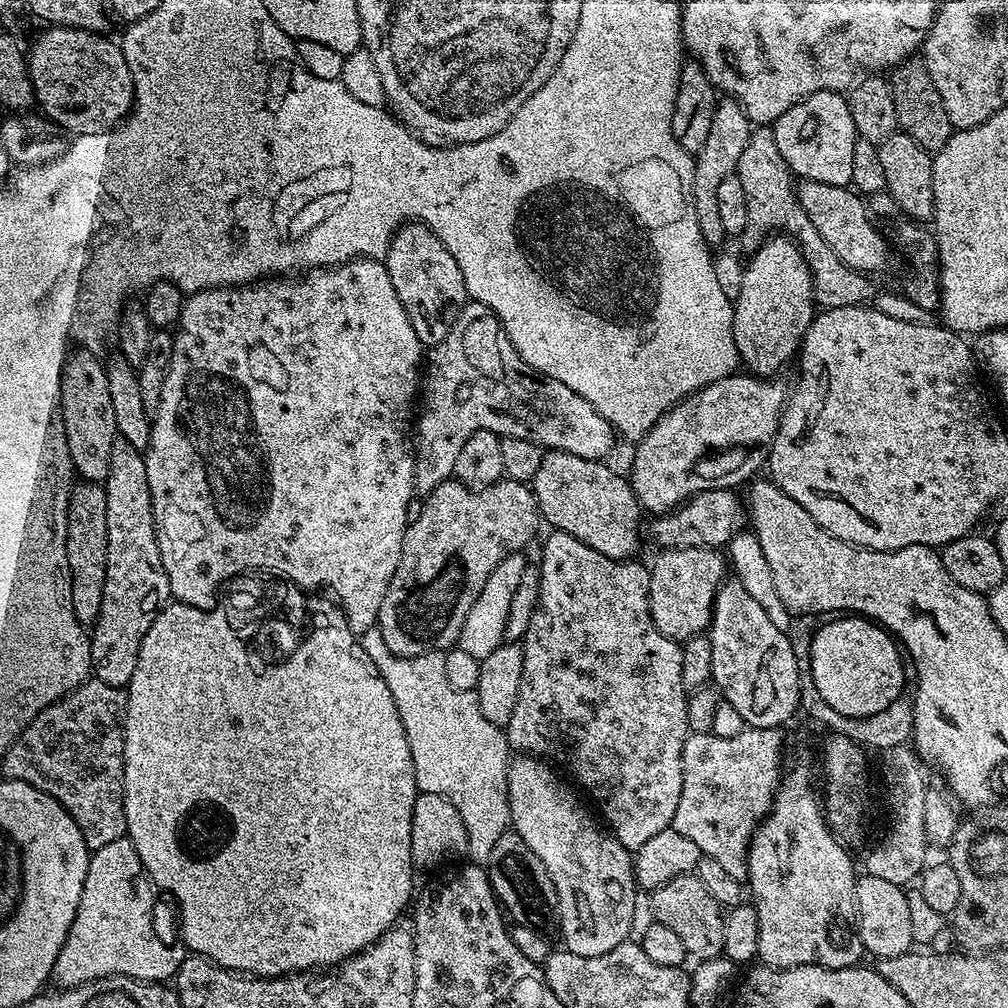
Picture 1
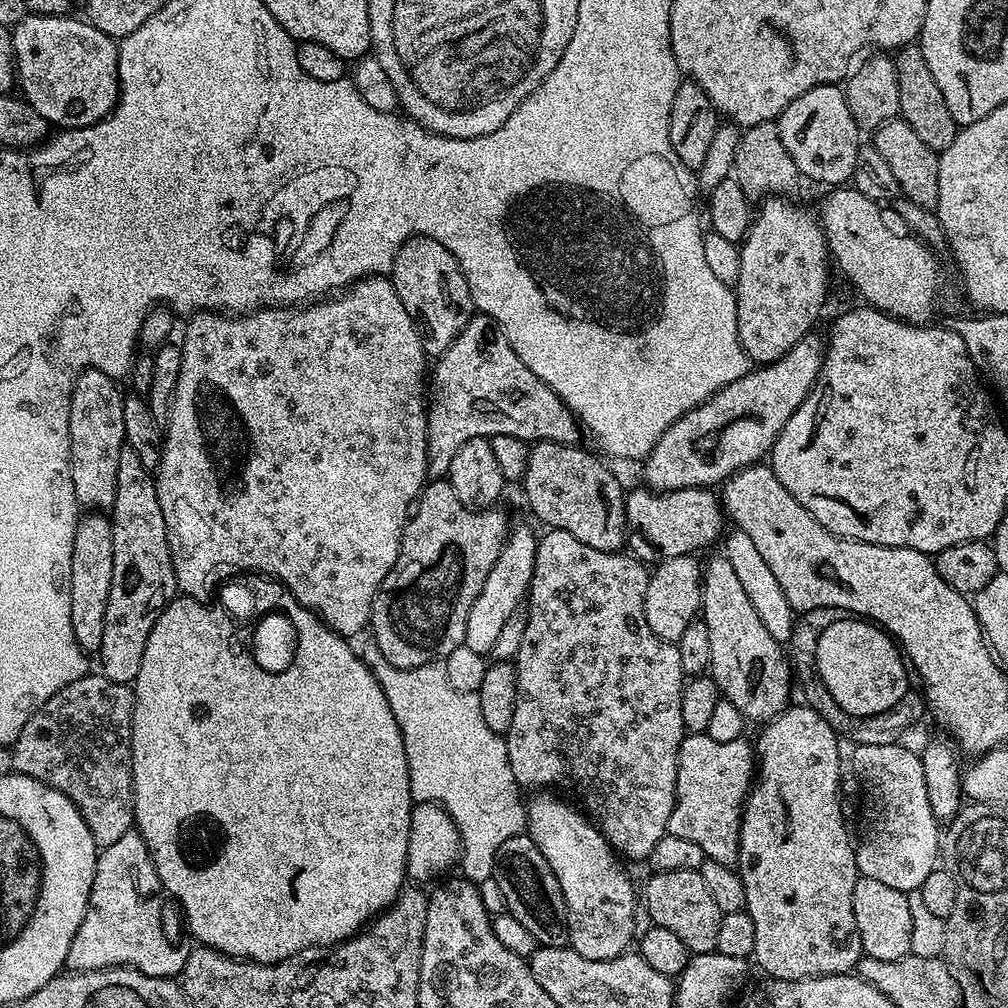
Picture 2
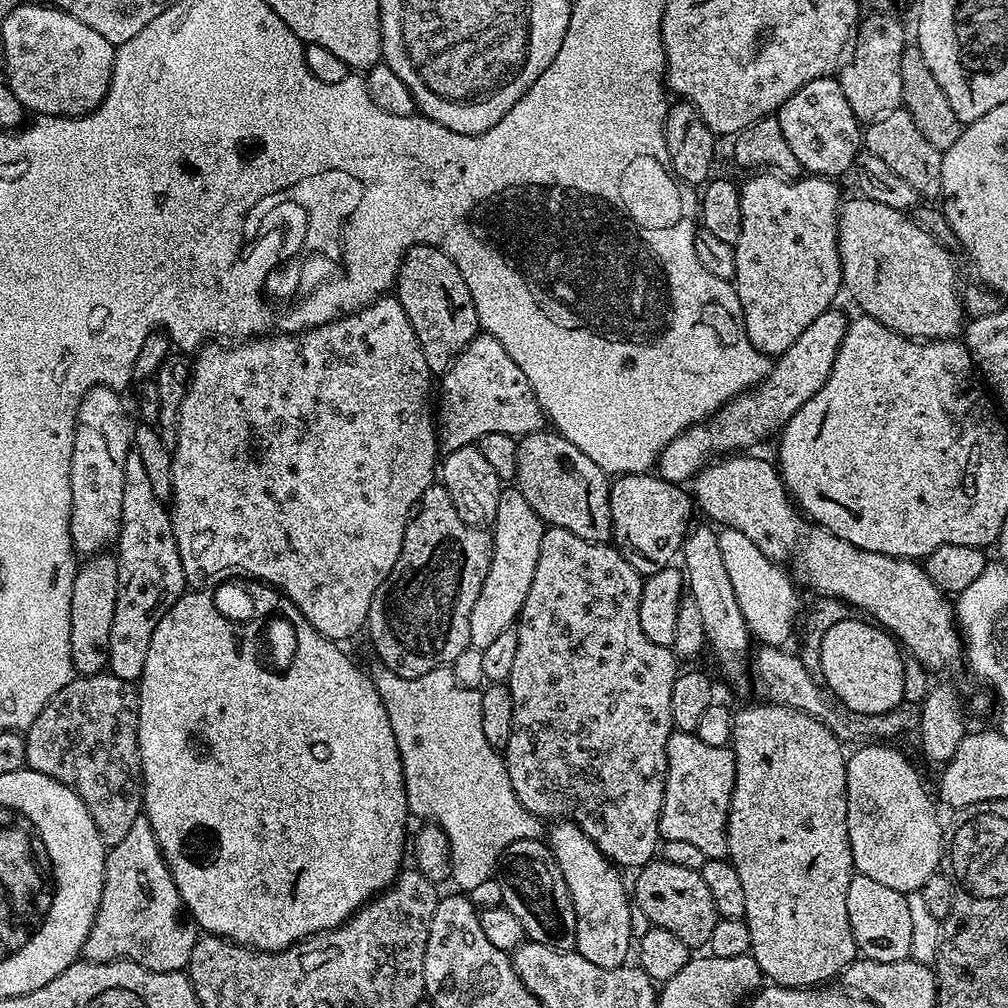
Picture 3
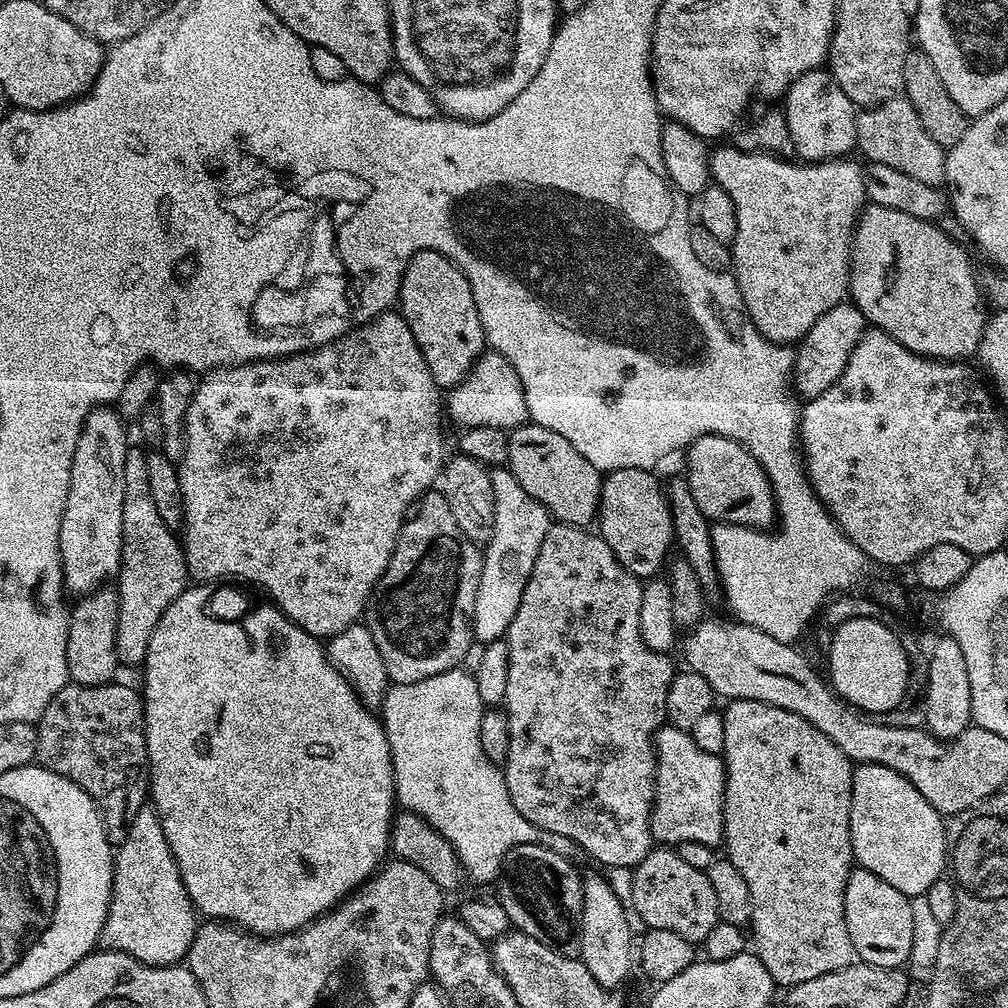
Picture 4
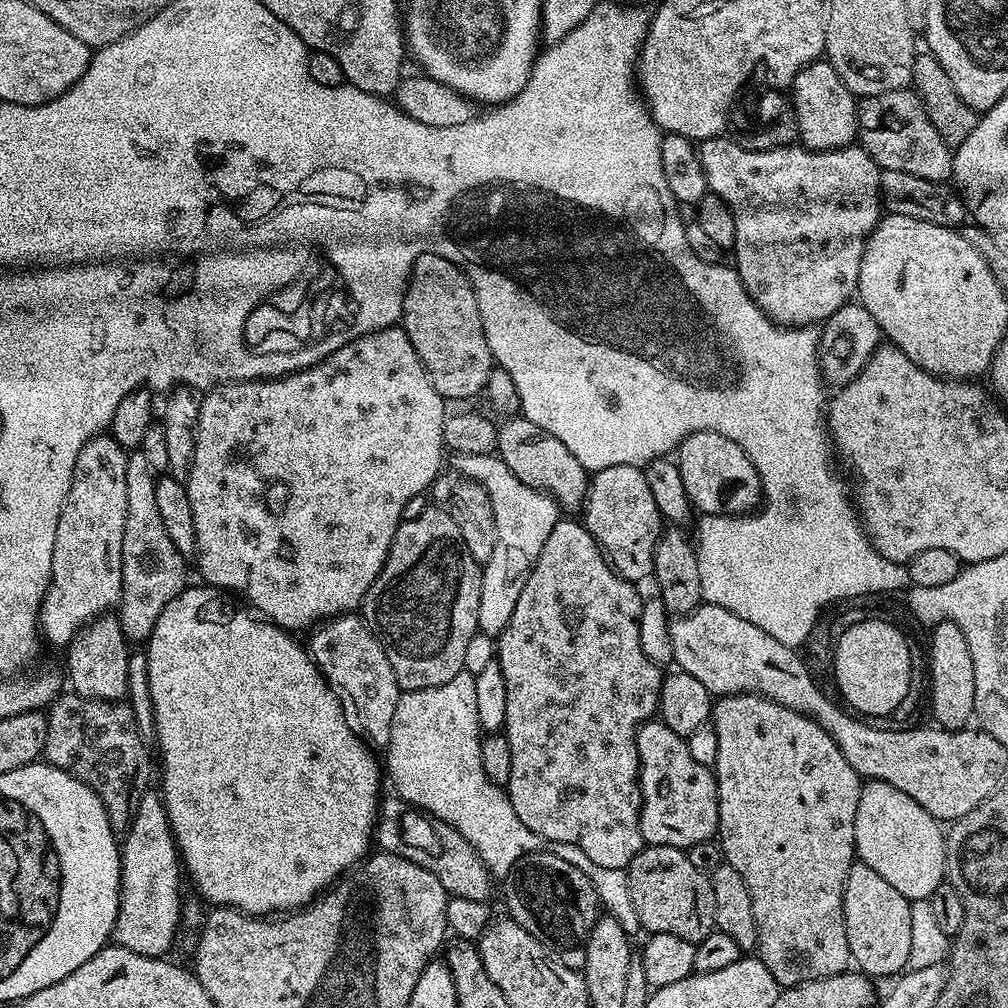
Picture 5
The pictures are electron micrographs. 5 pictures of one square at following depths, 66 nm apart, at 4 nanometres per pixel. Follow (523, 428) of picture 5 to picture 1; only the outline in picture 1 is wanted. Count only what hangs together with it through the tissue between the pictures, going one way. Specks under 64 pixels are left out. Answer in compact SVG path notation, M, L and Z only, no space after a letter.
M549 451L542 458L542 466L538 466L538 474L534 474L534 478L530 482L532 493L536 495L536 501L540 507L540 514L545 525L551 526L557 532L565 532L574 538L578 538L578 542L586 542L586 546L590 546L594 550L598 550L598 554L606 554L606 558L614 558L615 560L631 560L637 554L640 548L640 516L642 517L642 509L640 501L636 499L636 492L633 490L629 477L627 475L619 476L612 468L607 468L607 463L599 460L591 460L590 458L578 458L578 454L570 454L569 452Z

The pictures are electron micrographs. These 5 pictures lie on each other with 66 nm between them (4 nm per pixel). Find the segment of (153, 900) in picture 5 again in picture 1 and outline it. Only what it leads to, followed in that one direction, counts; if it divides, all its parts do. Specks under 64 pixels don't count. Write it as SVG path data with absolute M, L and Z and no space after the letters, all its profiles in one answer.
M126 838L109 842L95 849L88 857L86 882L82 886L82 898L78 902L78 914L68 931L66 942L52 967L51 979L56 980L55 987L77 988L79 984L88 984L91 980L101 980L107 976L129 976L135 980L168 982L173 979L182 966L186 952L179 943L167 944L156 933L156 924L152 921L152 892L154 885L144 871L138 858L138 850Z

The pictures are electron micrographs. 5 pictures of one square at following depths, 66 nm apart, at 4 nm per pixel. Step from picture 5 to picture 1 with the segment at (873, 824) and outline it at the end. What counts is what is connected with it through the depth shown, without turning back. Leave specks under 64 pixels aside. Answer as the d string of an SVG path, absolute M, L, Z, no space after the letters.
M907 743L894 746L879 753L880 764L884 767L884 780L888 783L888 804L892 807L892 825L884 841L864 860L863 871L874 878L883 878L901 886L915 881L926 867L930 845L922 822L924 810L924 772L920 758Z

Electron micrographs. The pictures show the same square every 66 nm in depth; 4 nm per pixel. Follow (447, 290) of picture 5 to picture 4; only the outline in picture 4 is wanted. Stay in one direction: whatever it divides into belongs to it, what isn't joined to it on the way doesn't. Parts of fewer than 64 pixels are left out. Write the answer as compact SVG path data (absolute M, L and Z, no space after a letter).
M425 250L410 258L400 283L398 311L406 326L410 326L410 334L414 334L414 342L418 342L418 350L422 350L422 358L426 358L426 366L430 366L430 374L441 390L451 390L464 381L477 358L486 351L484 327L478 318L478 306L474 302L470 282L460 272L460 267L442 254Z

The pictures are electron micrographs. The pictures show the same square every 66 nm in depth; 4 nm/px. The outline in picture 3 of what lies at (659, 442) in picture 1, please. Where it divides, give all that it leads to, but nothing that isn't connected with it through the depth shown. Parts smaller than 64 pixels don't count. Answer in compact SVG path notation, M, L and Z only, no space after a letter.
M833 306L818 314L806 330L802 330L802 338L790 346L780 356L775 357L771 371L766 379L755 388L728 404L723 404L715 416L709 416L707 421L688 428L678 438L674 438L660 451L658 474L671 484L683 485L684 480L691 481L696 473L721 454L740 454L752 450L759 440L768 435L779 433L794 415L822 386L826 386L826 378L830 378L830 370L834 360L838 358L838 348L850 323L850 316L839 312L839 307Z

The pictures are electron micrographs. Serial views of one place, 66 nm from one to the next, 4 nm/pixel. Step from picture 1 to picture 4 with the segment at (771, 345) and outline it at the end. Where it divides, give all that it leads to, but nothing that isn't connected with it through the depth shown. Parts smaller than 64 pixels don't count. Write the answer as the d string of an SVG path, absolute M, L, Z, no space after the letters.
M735 146L720 148L711 153L710 156L710 176L715 184L722 186L726 194L730 194L730 199L734 201L734 210L738 214L738 234L734 242L730 245L732 253L731 271L736 278L736 285L742 294L742 302L746 306L748 316L754 322L754 326L769 340L775 344L785 346L795 345L803 340L805 334L822 318L826 310L834 306L845 303L849 295L848 279L852 269L852 234L856 226L856 221L861 212L866 207L866 197L864 188L865 169L856 165L852 158L841 158L838 160L821 160L819 162L795 162L788 158L781 158L775 154L767 152L744 152Z

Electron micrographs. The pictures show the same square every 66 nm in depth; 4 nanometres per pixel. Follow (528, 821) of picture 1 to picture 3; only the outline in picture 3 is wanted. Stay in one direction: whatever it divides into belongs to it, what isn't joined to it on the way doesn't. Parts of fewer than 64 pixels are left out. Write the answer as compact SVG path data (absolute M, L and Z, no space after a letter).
M556 822L551 825L550 831L546 836L546 843L552 849L554 858L558 862L558 866L562 870L562 876L566 878L566 886L570 890L572 898L572 905L574 906L574 914L576 915L576 946L575 951L582 954L582 958L586 958L586 962L594 962L594 966L602 966L603 968L618 968L625 963L624 960L628 956L628 951L633 951L634 939L631 936L631 918L633 905L630 903L630 892L624 889L624 880L619 876L621 873L618 871L617 865L613 864L611 860L602 854L602 850L598 850L598 846L594 846L594 842L590 842L590 838L586 838L586 834L582 834L582 830L577 824L571 822Z

